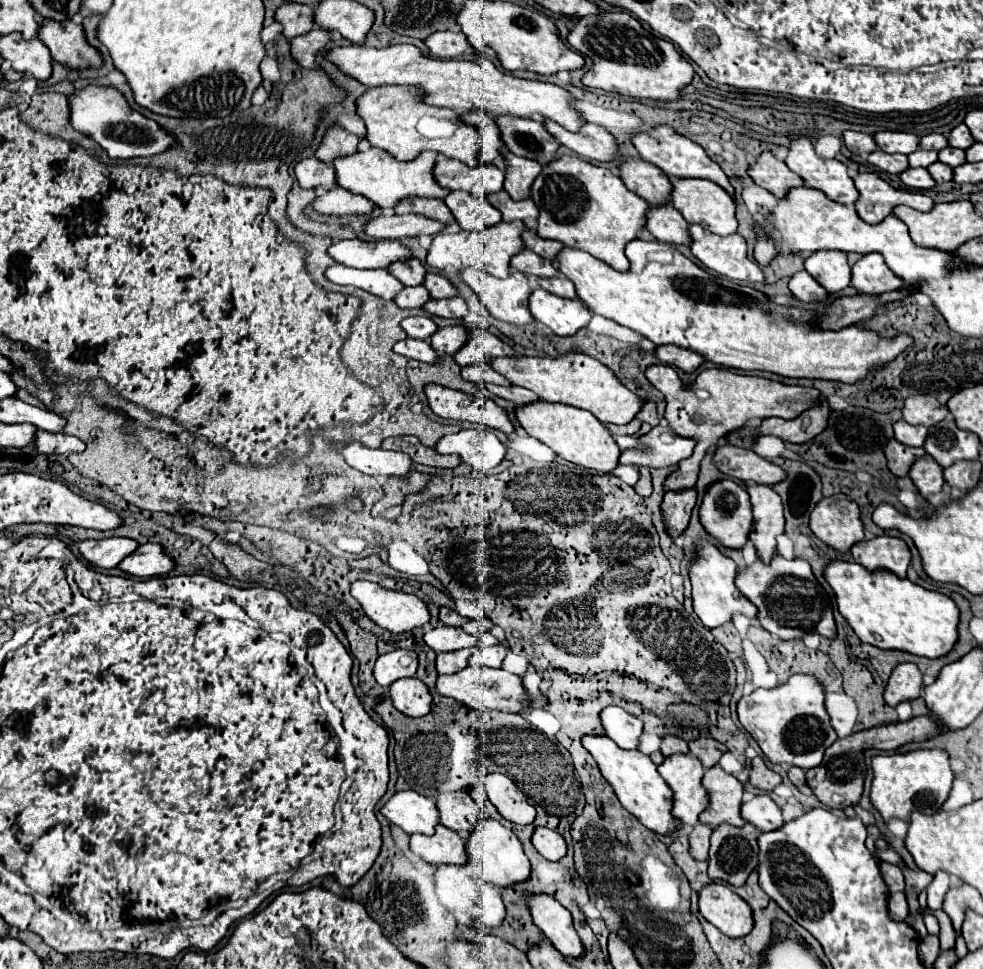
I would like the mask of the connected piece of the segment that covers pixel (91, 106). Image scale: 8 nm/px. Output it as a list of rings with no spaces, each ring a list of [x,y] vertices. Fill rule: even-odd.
[[[87,85],[81,91],[75,91],[75,95],[69,99],[71,105],[71,125],[79,133],[91,137],[97,141],[111,159],[133,159],[133,157],[151,157],[159,155],[175,141],[171,141],[171,133],[163,129],[153,119],[143,117],[139,111],[131,109],[123,93],[119,93],[115,87],[97,87]]]

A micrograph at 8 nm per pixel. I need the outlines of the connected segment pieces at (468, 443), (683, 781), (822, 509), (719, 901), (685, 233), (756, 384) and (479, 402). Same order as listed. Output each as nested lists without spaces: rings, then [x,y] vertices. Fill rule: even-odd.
[[[463,429],[437,441],[439,453],[455,453],[463,463],[481,473],[489,473],[503,461],[505,447],[489,429]]]
[[[671,755],[659,767],[665,783],[673,791],[671,813],[683,827],[695,827],[699,813],[707,807],[707,793],[701,785],[703,765],[689,755]]]
[[[845,493],[835,497],[823,497],[811,511],[811,531],[837,551],[851,549],[853,543],[863,539],[863,525],[859,519],[859,507]]]
[[[723,883],[701,889],[699,913],[727,937],[745,937],[753,929],[751,907]]]
[[[673,205],[663,207],[651,207],[647,213],[649,221],[649,233],[657,237],[659,243],[669,243],[673,247],[691,247],[691,235],[689,235],[689,223],[677,213]]]
[[[651,365],[645,371],[647,379],[665,395],[667,409],[665,419],[669,421],[669,427],[681,435],[693,439],[695,451],[687,461],[679,461],[677,471],[673,471],[665,479],[667,491],[677,491],[685,487],[693,487],[697,483],[699,475],[699,463],[705,457],[707,449],[717,443],[719,437],[727,435],[731,429],[743,427],[749,419],[763,419],[763,417],[781,417],[781,419],[795,419],[803,411],[811,409],[811,405],[819,405],[821,393],[815,387],[799,387],[799,385],[785,385],[779,381],[771,381],[757,375],[743,375],[735,373],[725,367],[711,367],[703,369],[693,383],[683,383],[679,373],[665,365]]]
[[[437,383],[425,385],[425,395],[431,411],[439,417],[481,423],[493,429],[501,429],[503,433],[513,431],[513,423],[507,419],[507,413],[487,397],[479,399]]]

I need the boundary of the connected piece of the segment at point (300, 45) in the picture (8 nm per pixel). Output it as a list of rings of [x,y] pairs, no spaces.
[[[315,27],[315,29],[311,29],[311,33],[291,39],[291,53],[299,65],[303,65],[307,69],[317,69],[315,57],[321,49],[325,49],[325,45],[329,41],[331,41],[331,33]]]

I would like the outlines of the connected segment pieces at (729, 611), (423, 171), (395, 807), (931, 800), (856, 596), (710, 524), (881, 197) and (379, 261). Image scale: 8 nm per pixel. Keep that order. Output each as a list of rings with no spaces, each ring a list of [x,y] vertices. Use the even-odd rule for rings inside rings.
[[[699,541],[699,559],[691,565],[691,585],[693,585],[693,609],[697,617],[703,621],[705,627],[721,627],[725,623],[731,623],[735,615],[745,615],[749,619],[757,619],[757,609],[749,599],[739,593],[735,587],[735,577],[737,577],[737,565],[733,559],[725,557],[713,543]]]
[[[369,147],[365,151],[357,151],[351,157],[335,159],[333,167],[337,173],[339,187],[343,187],[351,193],[357,193],[357,195],[365,195],[381,209],[387,209],[387,207],[395,207],[399,201],[403,201],[407,197],[445,199],[449,191],[443,189],[433,177],[435,161],[437,161],[435,151],[423,151],[415,161],[401,163],[401,161],[395,161],[395,157],[391,157],[391,153],[383,153],[383,149],[379,149],[379,147]]]
[[[417,791],[393,793],[393,797],[381,807],[381,815],[409,835],[411,833],[431,835],[433,827],[439,823],[435,801],[419,795]]]
[[[919,749],[909,753],[895,753],[895,755],[875,755],[871,757],[873,769],[873,783],[871,783],[871,803],[881,813],[883,821],[889,823],[893,817],[909,819],[913,811],[933,815],[945,803],[953,771],[949,767],[949,757],[941,749]]]
[[[831,559],[825,565],[825,579],[835,591],[839,613],[863,643],[935,659],[951,651],[957,641],[959,609],[943,593],[929,591],[909,579],[899,579],[895,573],[887,573],[887,569],[869,571],[859,563],[847,563],[841,559]]]
[[[723,479],[723,481],[713,483],[709,487],[709,491],[705,493],[703,503],[699,507],[699,519],[701,519],[701,525],[705,527],[705,531],[711,537],[715,537],[721,545],[725,545],[729,549],[741,549],[747,543],[747,535],[749,535],[751,523],[753,523],[747,491],[731,479]]]
[[[859,173],[853,177],[853,181],[857,191],[861,193],[855,207],[859,217],[867,223],[881,223],[893,213],[897,205],[907,205],[925,213],[935,205],[929,195],[923,195],[919,191],[893,189],[877,173]]]
[[[333,241],[327,249],[337,263],[359,269],[385,269],[393,261],[409,259],[411,251],[399,241]]]

